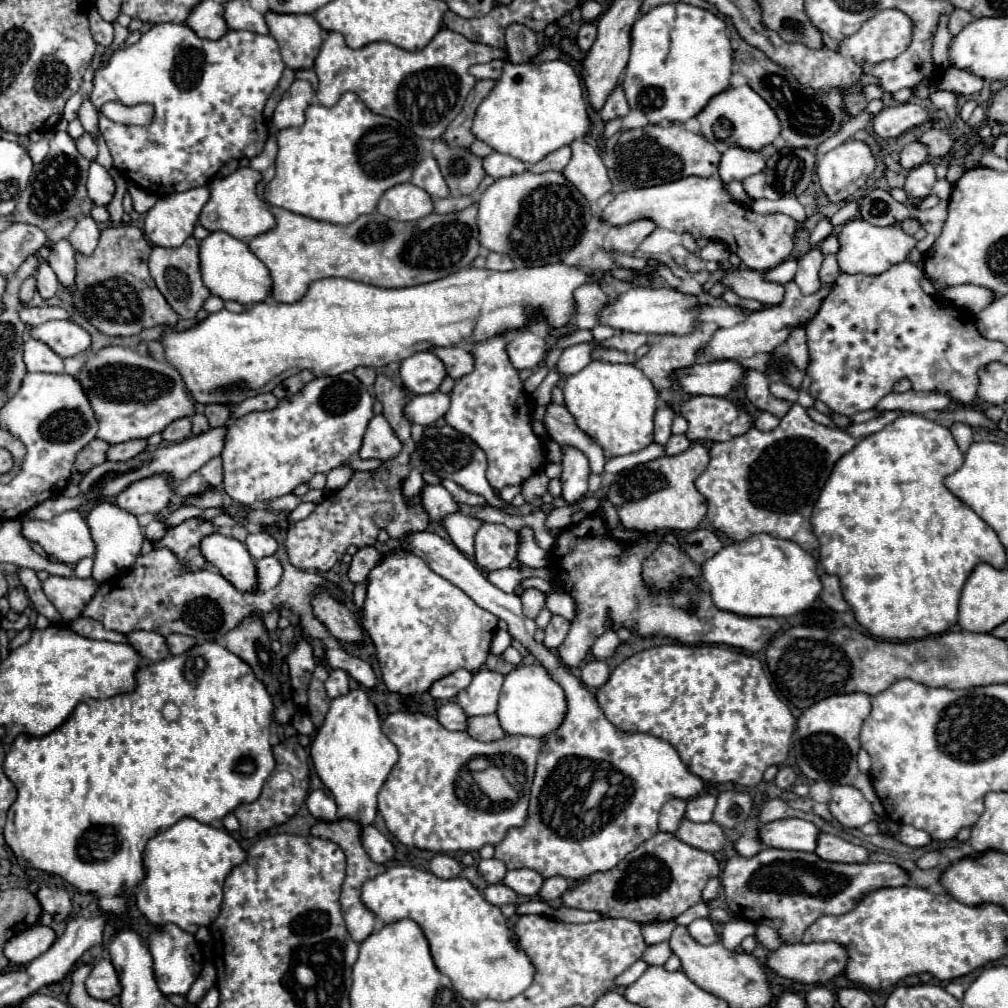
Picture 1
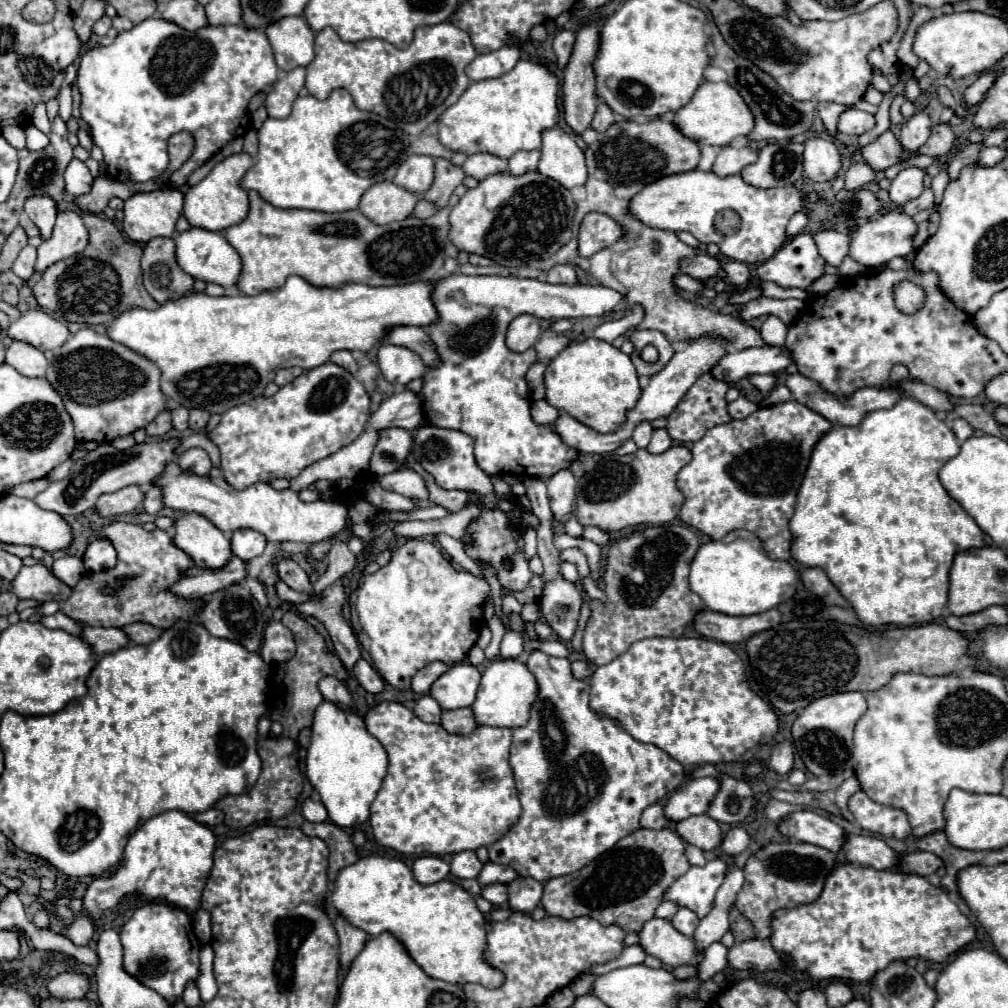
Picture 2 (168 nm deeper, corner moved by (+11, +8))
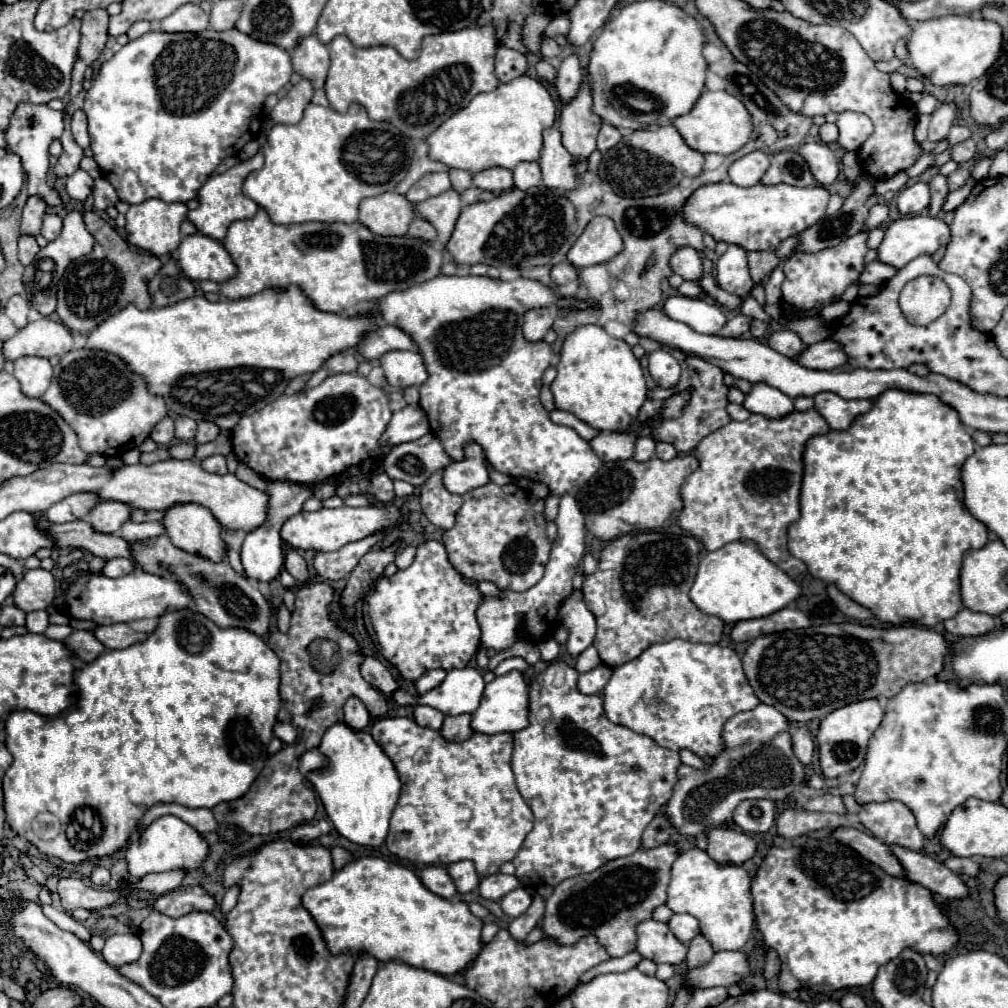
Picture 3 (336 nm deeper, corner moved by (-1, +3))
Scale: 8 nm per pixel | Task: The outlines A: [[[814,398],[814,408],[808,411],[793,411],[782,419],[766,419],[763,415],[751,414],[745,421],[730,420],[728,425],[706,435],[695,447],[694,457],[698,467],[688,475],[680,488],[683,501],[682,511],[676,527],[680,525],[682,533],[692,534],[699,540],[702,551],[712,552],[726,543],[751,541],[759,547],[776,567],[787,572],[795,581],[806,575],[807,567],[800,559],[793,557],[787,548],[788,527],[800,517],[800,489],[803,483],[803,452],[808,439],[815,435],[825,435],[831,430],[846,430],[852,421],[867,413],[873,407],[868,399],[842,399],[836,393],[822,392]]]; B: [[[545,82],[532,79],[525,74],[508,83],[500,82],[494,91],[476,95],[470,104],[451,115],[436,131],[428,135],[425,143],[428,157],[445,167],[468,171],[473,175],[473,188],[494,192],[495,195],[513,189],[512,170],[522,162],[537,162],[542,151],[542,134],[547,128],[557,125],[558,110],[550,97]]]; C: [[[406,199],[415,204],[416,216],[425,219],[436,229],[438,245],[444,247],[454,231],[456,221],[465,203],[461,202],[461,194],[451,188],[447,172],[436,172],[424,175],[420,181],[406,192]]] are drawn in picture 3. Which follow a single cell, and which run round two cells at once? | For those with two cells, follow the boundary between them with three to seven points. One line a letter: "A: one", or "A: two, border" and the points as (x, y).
A: two, border (813, 409), (823, 419), (831, 429)
B: two, border (511, 170), (502, 166), (491, 166), (479, 170), (473, 175)
C: two, border (451, 188), (433, 196), (415, 204)

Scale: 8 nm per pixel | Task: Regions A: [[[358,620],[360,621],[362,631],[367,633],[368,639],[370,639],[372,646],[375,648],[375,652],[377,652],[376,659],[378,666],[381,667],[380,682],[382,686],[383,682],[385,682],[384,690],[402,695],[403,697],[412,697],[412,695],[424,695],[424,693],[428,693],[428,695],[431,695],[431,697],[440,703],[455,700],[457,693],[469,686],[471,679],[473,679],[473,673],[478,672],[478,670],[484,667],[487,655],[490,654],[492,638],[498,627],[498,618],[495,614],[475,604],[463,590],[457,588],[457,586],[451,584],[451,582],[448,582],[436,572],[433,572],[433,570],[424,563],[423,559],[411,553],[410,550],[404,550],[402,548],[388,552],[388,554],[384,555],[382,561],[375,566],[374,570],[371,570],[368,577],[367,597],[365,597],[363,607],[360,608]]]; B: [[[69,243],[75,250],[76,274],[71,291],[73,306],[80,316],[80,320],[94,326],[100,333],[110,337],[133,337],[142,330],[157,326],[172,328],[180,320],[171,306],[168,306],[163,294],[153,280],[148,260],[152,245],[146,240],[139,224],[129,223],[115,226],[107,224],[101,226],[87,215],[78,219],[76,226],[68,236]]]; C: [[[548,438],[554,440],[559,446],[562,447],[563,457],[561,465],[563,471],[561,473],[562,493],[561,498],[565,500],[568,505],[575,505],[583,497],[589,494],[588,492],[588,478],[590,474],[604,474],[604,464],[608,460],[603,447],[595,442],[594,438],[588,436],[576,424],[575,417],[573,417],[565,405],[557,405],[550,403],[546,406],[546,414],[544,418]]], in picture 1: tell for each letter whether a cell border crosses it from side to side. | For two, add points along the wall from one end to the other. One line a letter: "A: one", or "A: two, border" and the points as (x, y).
A: two, border (472, 673), (463, 668), (455, 669), (439, 677), (428, 688), (428, 692)
B: two, border (101, 226), (94, 250), (88, 255), (76, 253)
C: two, border (561, 446), (570, 445), (578, 449), (586, 457), (591, 472)

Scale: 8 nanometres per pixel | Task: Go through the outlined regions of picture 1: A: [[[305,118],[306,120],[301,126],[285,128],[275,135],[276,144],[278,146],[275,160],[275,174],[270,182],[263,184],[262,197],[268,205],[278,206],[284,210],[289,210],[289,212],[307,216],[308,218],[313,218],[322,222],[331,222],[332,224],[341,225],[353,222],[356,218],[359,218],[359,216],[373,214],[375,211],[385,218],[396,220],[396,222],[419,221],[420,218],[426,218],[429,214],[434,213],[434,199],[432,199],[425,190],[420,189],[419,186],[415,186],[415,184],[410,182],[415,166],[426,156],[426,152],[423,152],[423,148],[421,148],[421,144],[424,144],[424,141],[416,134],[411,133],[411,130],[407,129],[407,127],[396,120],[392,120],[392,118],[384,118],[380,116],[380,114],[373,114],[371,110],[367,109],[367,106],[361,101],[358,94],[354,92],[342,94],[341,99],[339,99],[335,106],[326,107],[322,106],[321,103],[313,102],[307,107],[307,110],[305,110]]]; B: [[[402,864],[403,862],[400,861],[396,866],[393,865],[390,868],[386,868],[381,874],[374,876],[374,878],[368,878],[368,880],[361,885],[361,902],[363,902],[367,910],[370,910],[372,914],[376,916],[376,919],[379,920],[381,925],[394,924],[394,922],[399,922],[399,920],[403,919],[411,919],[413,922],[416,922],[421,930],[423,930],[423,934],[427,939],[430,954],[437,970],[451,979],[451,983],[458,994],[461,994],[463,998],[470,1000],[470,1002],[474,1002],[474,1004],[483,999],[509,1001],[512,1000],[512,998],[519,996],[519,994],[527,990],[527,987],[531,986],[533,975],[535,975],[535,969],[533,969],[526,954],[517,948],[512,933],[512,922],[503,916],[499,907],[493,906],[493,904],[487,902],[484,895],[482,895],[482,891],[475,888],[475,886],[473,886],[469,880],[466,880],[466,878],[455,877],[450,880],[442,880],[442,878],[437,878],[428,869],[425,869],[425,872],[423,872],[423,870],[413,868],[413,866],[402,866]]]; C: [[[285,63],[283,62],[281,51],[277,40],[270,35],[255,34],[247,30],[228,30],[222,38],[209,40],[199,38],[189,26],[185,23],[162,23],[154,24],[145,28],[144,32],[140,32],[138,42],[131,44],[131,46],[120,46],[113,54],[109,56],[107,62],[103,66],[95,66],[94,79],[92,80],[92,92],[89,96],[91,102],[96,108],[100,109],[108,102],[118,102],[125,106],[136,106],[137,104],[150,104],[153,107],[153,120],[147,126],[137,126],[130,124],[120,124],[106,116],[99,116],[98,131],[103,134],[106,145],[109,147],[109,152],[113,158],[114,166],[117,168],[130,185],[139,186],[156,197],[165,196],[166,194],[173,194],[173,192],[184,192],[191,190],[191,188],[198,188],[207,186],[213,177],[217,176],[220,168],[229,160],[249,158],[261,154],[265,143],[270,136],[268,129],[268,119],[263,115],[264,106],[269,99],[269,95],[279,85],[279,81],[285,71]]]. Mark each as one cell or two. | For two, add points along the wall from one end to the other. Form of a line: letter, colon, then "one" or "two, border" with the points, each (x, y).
A: two, border (409, 182), (398, 183), (387, 189), (378, 199), (376, 210)
B: one
C: one

